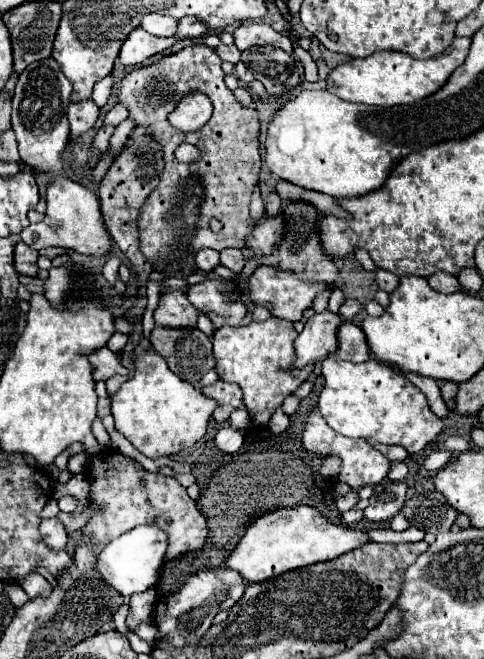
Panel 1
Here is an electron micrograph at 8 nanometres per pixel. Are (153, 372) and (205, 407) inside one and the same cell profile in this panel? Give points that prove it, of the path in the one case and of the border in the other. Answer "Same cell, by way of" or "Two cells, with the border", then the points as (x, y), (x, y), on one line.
Same cell, by way of (177, 389)

